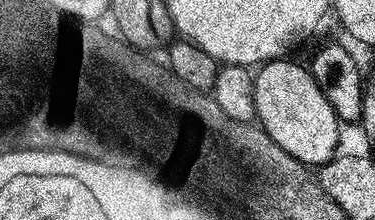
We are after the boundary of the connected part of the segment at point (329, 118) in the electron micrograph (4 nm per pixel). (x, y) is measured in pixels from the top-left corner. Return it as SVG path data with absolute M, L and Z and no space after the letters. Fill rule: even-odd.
M293 58L267 60L256 69L252 79L256 123L283 150L308 166L322 166L338 155L337 139L342 125L304 63L296 64Z

